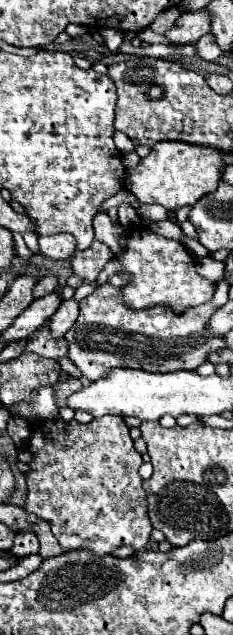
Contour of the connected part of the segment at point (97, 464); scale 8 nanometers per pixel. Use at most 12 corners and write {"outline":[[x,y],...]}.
{"outline":[[121,416],[35,422],[25,510],[65,550],[147,550]]}

